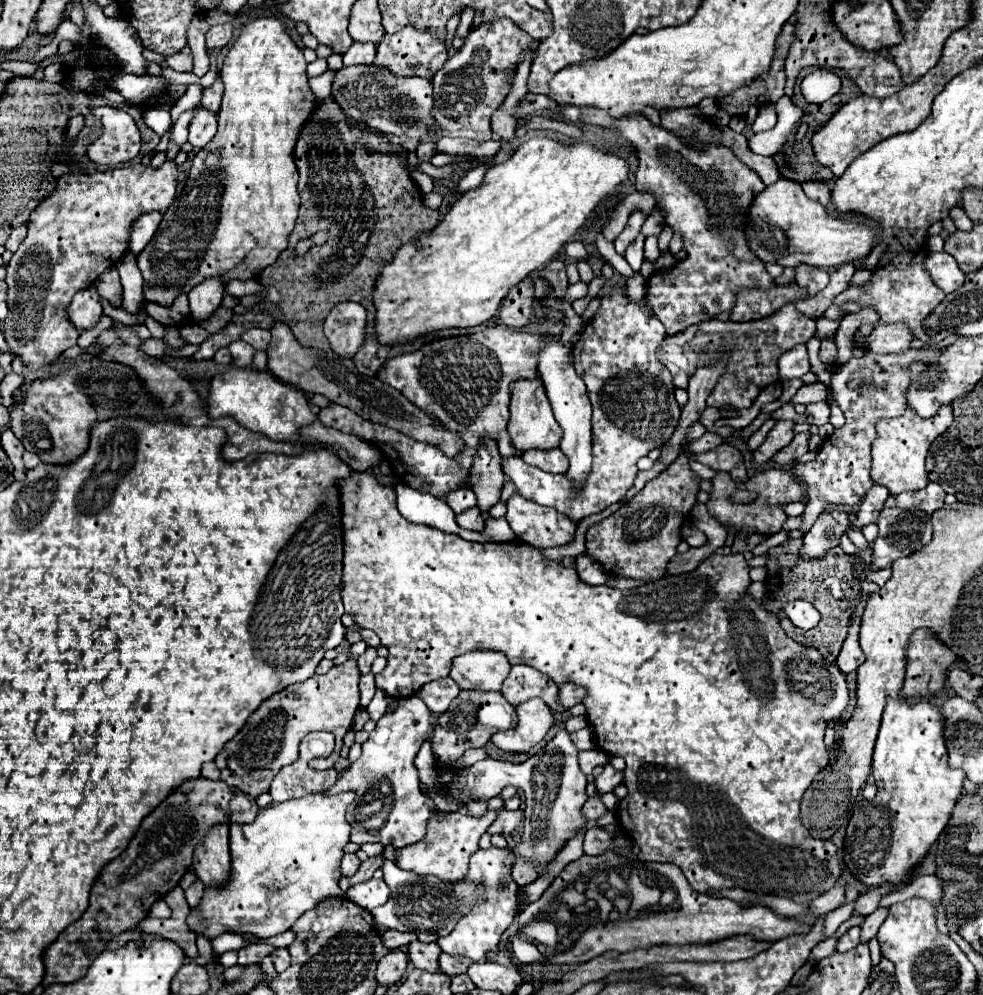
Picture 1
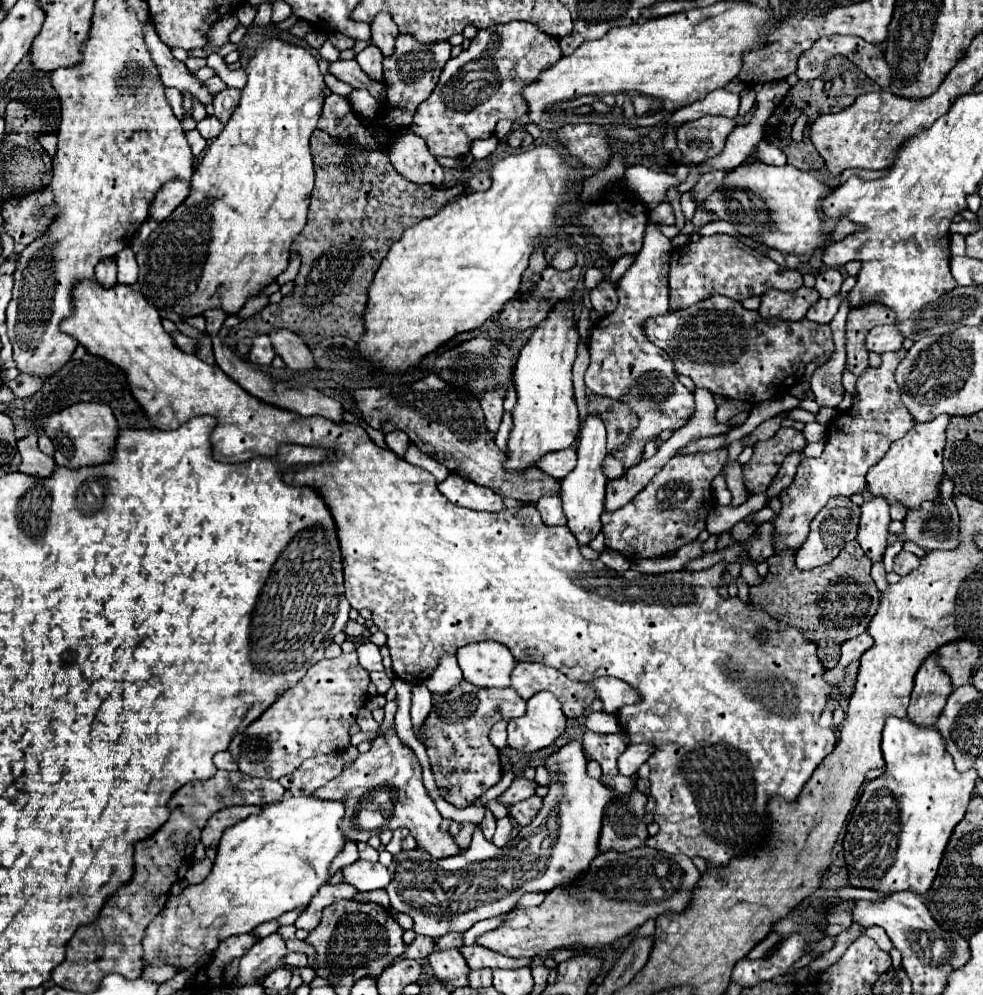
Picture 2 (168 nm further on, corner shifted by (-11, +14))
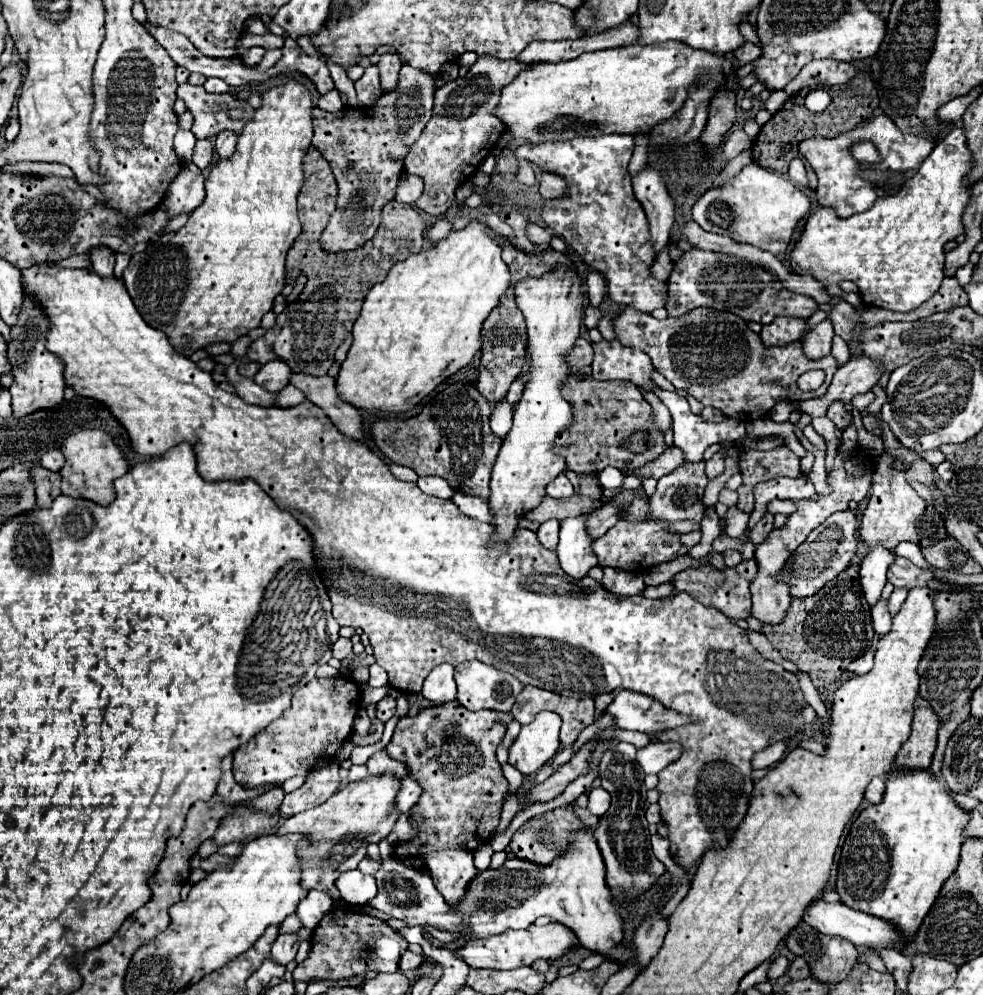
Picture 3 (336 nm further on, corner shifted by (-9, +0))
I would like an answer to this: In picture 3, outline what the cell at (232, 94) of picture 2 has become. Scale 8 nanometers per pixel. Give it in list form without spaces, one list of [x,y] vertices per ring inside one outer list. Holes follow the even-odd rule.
[[[220,132],[216,136],[216,154],[222,158],[222,160],[228,160],[232,154],[234,154],[234,148],[236,148],[236,134],[234,132]]]

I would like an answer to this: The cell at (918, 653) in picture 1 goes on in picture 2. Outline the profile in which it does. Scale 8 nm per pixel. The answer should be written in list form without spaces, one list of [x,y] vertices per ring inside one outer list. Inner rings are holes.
[[[930,654],[920,666],[908,706],[908,718],[916,724],[936,724],[948,694],[954,690],[948,674],[938,666],[938,654]]]

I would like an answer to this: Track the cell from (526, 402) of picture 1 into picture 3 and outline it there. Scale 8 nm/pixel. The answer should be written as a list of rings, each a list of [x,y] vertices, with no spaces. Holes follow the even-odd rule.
[[[556,266],[540,278],[526,278],[514,286],[516,306],[522,310],[528,324],[528,352],[530,352],[530,378],[524,386],[522,400],[514,410],[514,424],[502,442],[498,460],[492,468],[488,506],[494,516],[490,522],[494,534],[490,546],[506,548],[518,530],[520,518],[534,510],[546,496],[546,486],[564,472],[566,462],[554,454],[552,446],[556,436],[572,422],[570,404],[560,396],[560,384],[570,374],[566,354],[574,348],[580,332],[580,322],[586,304],[586,290],[576,270]]]

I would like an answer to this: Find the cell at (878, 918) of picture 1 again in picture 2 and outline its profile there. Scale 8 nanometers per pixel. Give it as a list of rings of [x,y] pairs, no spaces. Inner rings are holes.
[[[870,926],[870,928],[866,928],[864,930],[864,934],[866,936],[870,936],[884,952],[890,952],[892,950],[892,942],[890,942],[890,938],[886,936],[886,932],[884,932],[884,928],[878,928],[878,926]]]

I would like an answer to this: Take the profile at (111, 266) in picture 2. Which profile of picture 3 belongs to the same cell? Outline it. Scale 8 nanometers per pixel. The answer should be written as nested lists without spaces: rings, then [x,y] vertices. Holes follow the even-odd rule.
[[[96,246],[90,252],[92,258],[92,268],[94,272],[98,272],[100,276],[112,276],[112,268],[114,268],[114,250],[106,248],[106,246]]]

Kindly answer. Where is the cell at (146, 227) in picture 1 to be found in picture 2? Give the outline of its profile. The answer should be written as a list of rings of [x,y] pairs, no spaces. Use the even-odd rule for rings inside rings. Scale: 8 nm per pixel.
[[[172,180],[168,184],[164,184],[152,206],[150,206],[150,218],[156,220],[156,222],[162,222],[168,214],[172,214],[172,210],[184,202],[184,198],[188,196],[190,192],[190,184],[188,182],[180,182],[180,180]]]

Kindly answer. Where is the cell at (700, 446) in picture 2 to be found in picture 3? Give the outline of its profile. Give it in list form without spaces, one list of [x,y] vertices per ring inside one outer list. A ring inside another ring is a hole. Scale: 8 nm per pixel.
[[[672,446],[672,448],[666,448],[666,452],[662,454],[662,456],[658,456],[656,460],[652,460],[652,462],[646,462],[644,466],[640,466],[640,468],[634,468],[632,472],[626,472],[626,474],[634,474],[634,476],[638,476],[638,478],[656,478],[656,480],[660,480],[662,476],[666,476],[666,474],[670,474],[672,470],[676,470],[678,466],[682,466],[684,464],[684,454],[682,454],[682,450],[680,448],[676,448],[676,446]]]

